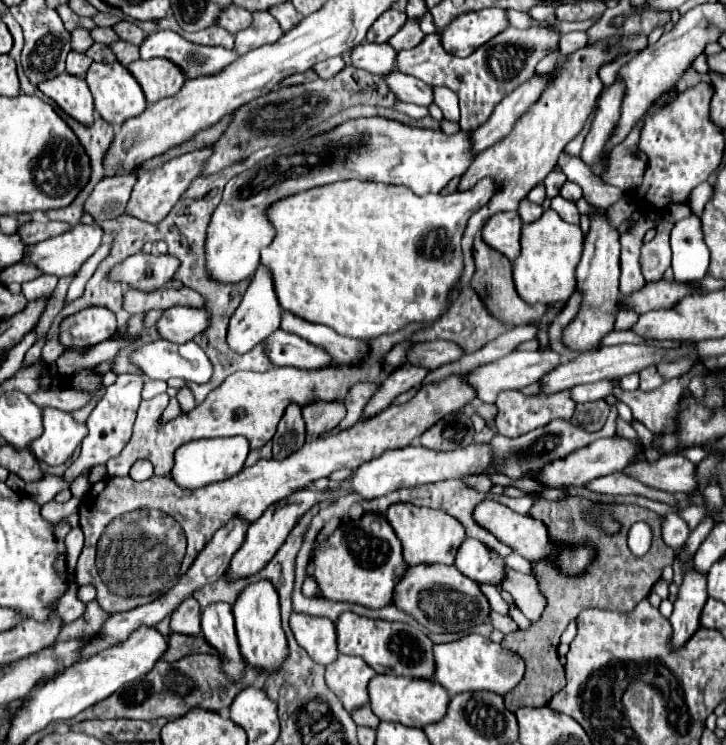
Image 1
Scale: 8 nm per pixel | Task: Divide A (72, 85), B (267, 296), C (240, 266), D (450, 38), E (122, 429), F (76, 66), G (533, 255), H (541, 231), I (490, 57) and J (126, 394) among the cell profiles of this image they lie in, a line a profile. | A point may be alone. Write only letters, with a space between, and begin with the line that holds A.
A
B
C
D
E J
F
G H
I

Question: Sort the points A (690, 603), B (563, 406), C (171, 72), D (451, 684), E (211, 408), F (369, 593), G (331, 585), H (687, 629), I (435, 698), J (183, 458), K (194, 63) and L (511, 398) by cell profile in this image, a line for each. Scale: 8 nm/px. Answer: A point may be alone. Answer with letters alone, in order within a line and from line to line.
A H
B L
C
D
E
F G
I
J
K

